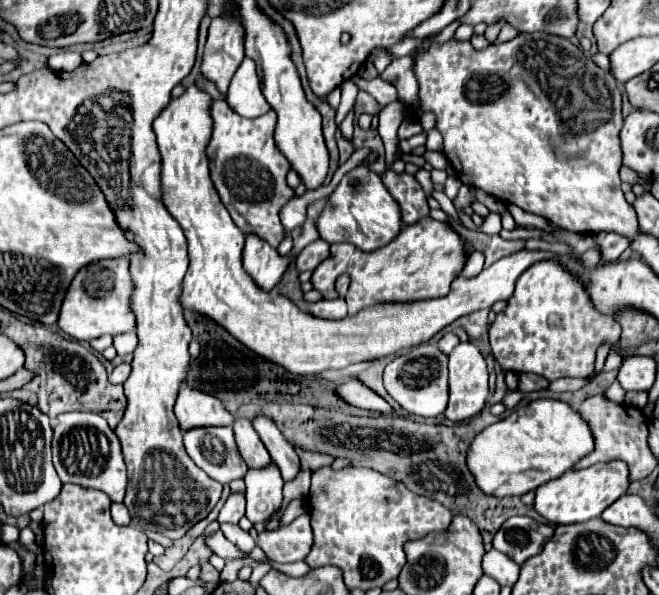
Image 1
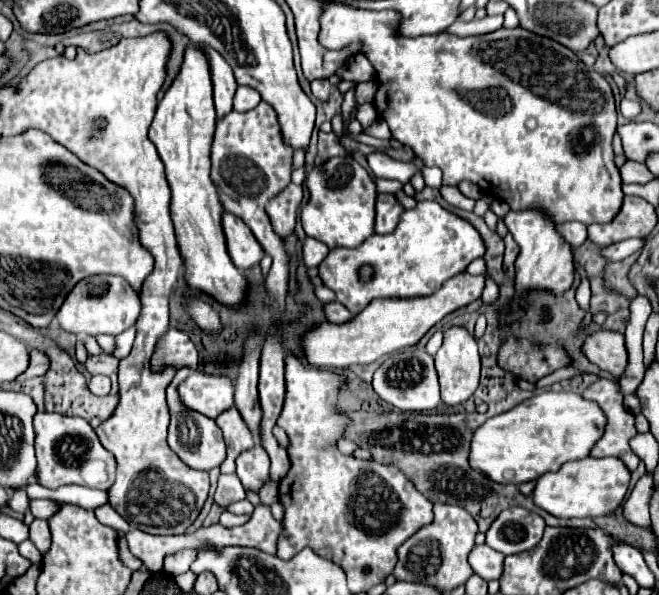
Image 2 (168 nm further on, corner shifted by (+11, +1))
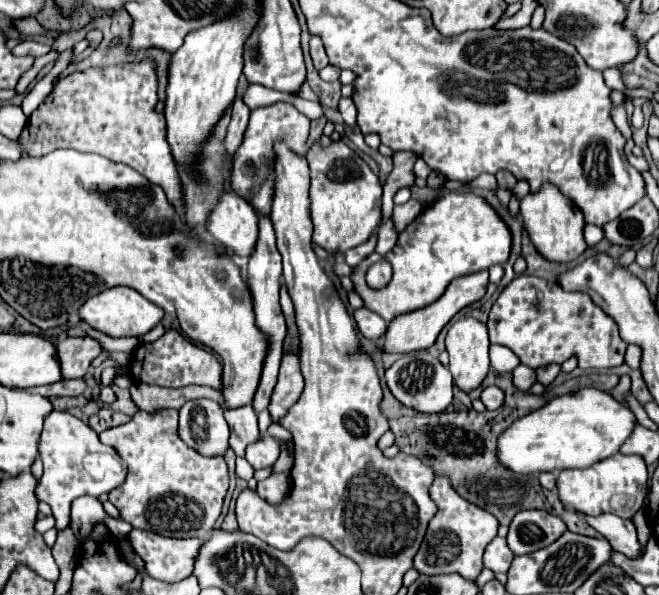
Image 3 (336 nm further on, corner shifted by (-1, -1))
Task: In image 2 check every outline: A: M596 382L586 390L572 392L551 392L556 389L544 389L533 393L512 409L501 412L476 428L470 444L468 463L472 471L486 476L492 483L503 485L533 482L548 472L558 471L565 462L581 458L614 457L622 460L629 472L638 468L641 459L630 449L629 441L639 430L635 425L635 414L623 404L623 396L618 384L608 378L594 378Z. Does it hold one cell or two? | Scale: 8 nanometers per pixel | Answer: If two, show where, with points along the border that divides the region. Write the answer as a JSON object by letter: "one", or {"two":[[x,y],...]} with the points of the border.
{"A":{"two":[[581,392],[584,398],[601,409],[605,418],[603,431],[588,452],[589,456]]}}

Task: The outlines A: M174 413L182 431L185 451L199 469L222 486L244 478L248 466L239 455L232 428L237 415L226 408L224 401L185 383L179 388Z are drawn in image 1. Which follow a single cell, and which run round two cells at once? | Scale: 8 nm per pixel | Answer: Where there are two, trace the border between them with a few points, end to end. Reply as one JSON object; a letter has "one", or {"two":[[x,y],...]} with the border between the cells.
{"A":{"two":[[231,426],[201,425],[182,432]]}}

